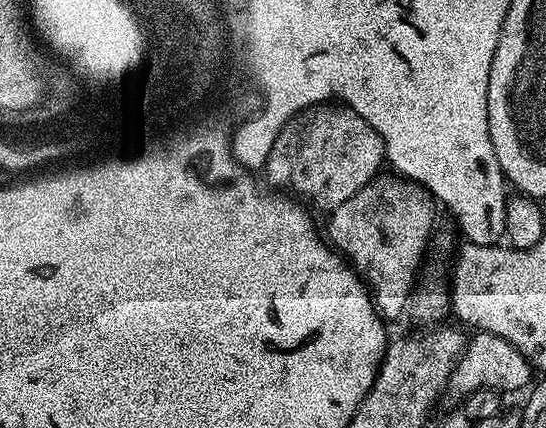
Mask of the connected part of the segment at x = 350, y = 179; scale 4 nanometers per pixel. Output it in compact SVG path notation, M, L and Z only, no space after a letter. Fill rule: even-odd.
M319 104L303 110L275 136L264 162L271 187L295 190L290 192L303 194L298 195L303 199L326 202L325 209L332 211L379 177L386 149L380 132L364 116L345 104Z

